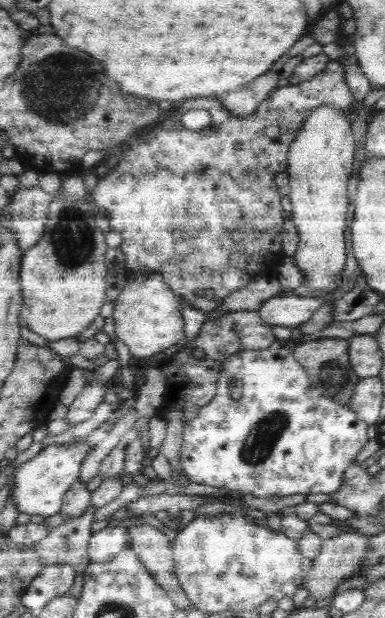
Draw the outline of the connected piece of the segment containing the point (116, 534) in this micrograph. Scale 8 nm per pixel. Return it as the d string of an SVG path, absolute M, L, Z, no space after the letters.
M121 524L91 535L88 543L88 558L90 562L108 561L128 548L128 530Z

